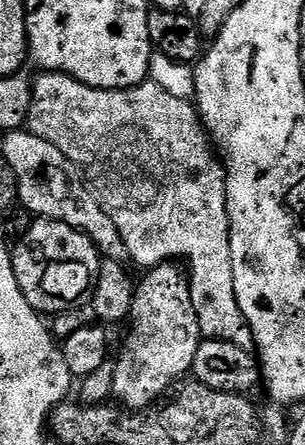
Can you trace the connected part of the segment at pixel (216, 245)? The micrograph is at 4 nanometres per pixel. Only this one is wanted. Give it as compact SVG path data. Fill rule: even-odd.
M41 72L36 76L38 78L34 77L31 82L33 99L27 119L28 130L55 144L55 148L77 167L103 212L107 212L115 228L119 228L119 236L123 236L125 252L130 259L134 258L144 268L174 260L184 263L191 304L206 339L222 338L244 350L250 349L253 333L245 323L235 296L225 168L201 123L196 105L190 99L171 96L171 92L153 80L126 90L100 90L76 82L70 74Z

